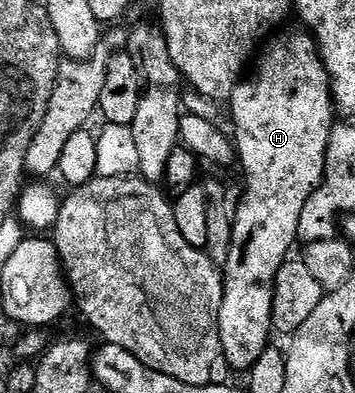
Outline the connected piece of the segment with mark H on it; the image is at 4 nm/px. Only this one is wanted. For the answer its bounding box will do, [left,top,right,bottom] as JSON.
[219,28,337,372]

